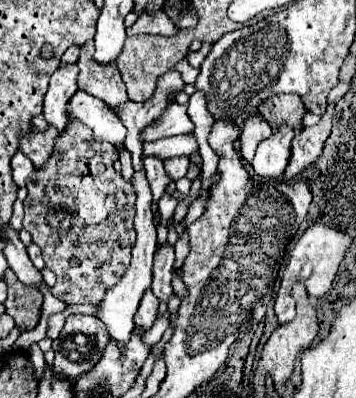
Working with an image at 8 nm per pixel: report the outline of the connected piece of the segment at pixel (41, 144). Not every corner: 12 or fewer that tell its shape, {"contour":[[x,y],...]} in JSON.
{"contour":[[31,127],[19,151],[41,167],[51,155],[59,131]]}

